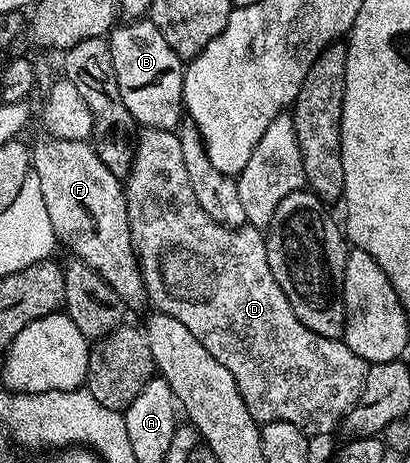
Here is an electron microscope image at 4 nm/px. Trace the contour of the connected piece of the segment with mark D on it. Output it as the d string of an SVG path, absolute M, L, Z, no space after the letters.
M147 128L139 131L138 137L134 142L132 152L132 166L126 175L126 185L124 186L124 195L126 196L126 208L128 209L128 219L130 220L130 232L132 233L132 243L136 246L136 256L140 260L140 270L144 273L144 293L149 303L153 302L155 309L162 314L169 314L178 320L182 320L182 324L186 324L186 328L190 328L190 332L194 332L194 336L198 336L198 340L202 344L202 348L206 348L206 352L210 352L210 356L214 356L214 360L218 360L218 364L223 364L230 371L230 376L234 376L234 384L238 384L238 392L242 392L242 396L246 400L246 408L250 408L250 416L254 416L254 420L258 423L266 422L289 422L294 424L303 434L315 436L315 434L328 434L332 429L339 427L343 423L344 418L351 412L352 405L360 399L360 393L364 387L364 381L368 375L369 363L364 362L354 352L350 352L350 348L340 338L327 338L326 336L318 336L318 332L310 332L310 328L306 328L306 324L302 324L302 320L298 320L298 316L294 316L294 312L290 308L290 300L286 300L286 292L282 292L282 288L278 284L278 280L274 280L274 272L270 272L270 264L266 256L266 238L263 233L255 226L247 224L239 228L229 228L220 222L216 222L202 208L202 204L198 204L198 196L194 196L194 188L190 188L190 176L186 173L186 160L182 160L182 144L180 143L179 133L170 130L149 130Z

